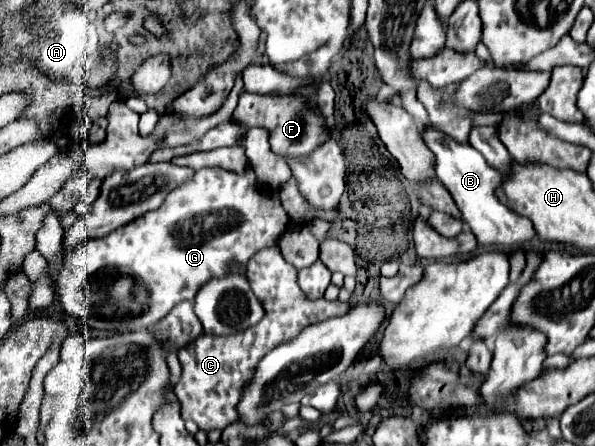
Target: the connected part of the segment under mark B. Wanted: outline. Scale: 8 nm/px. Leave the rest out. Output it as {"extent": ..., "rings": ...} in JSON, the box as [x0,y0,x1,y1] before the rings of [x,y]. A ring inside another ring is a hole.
{"extent":[422,129,536,249],"rings":[[[436,129],[422,131],[424,143],[432,153],[436,155],[436,177],[444,183],[444,187],[450,189],[458,209],[462,211],[464,223],[472,229],[480,245],[500,245],[504,249],[516,249],[524,247],[528,241],[536,237],[532,221],[526,217],[520,217],[512,209],[508,209],[496,195],[496,191],[502,185],[500,173],[496,169],[488,167],[484,157],[470,145],[456,145],[454,141],[448,141],[444,133],[436,133]]]}

